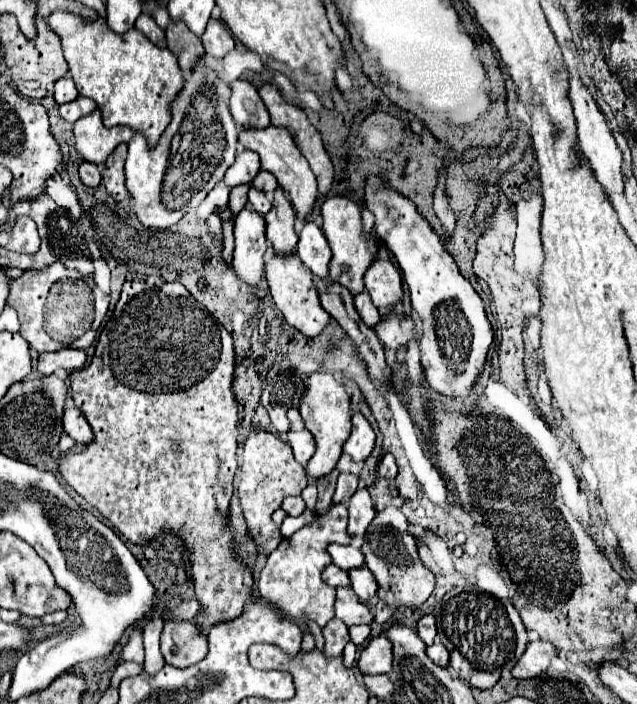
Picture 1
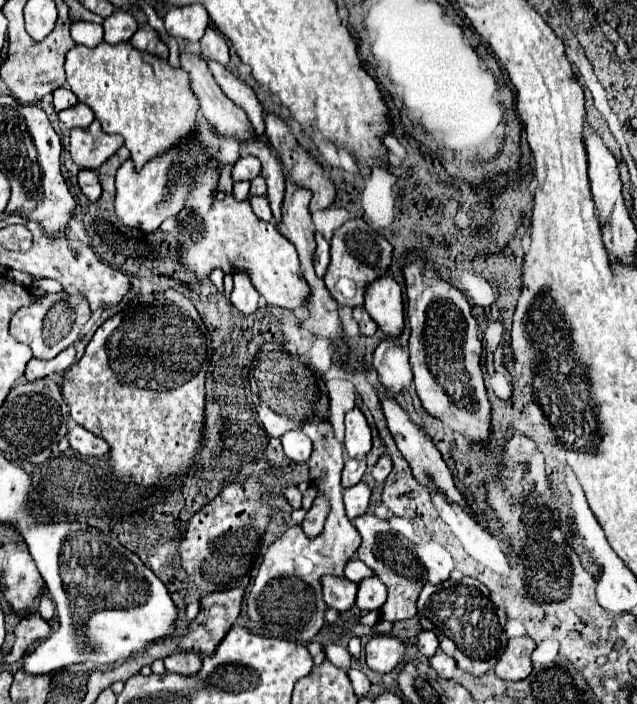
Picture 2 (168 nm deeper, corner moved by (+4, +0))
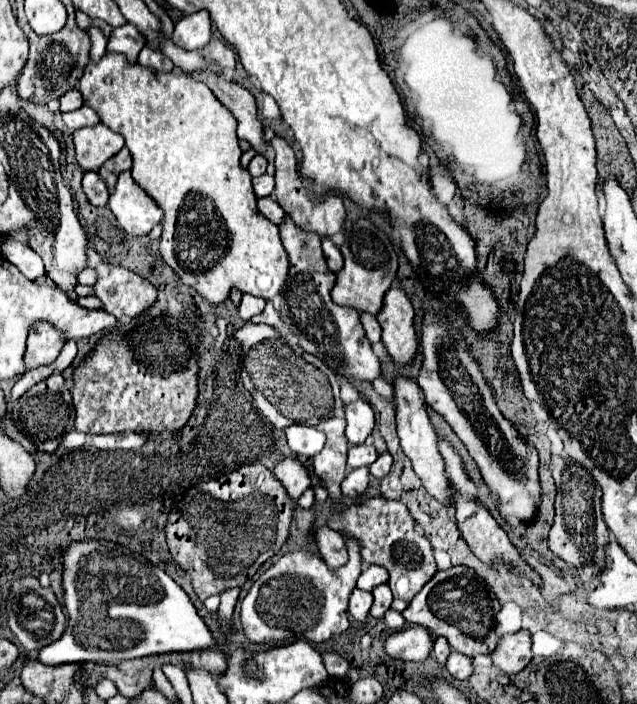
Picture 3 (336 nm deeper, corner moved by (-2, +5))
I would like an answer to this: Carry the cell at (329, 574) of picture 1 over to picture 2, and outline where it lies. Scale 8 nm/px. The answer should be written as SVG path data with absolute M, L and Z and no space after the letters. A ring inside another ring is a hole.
M323 575L321 577L321 585L323 585L323 597L325 603L337 611L349 611L355 603L355 595L357 595L357 585L349 583L349 579L341 577L331 577L331 575Z

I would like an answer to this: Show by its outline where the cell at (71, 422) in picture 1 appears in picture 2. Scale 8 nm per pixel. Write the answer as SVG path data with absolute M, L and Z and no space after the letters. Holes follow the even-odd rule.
M73 425L69 429L69 433L67 433L67 439L71 443L71 449L81 453L81 455L101 457L101 455L105 455L109 451L109 445L101 437L93 435L91 431L83 429L81 425Z

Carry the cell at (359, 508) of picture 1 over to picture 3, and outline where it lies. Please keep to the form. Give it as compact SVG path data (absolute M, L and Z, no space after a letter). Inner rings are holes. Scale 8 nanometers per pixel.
M363 466L359 470L349 470L345 480L341 482L341 490L343 490L343 494L355 498L365 492L367 484L369 484L369 468Z

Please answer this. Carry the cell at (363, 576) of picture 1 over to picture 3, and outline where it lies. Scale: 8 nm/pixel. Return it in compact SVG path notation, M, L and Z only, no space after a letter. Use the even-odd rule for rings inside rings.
M381 584L377 588L373 588L373 606L371 606L371 616L377 618L377 620L383 620L385 612L391 608L391 602L393 602L393 596L391 596L391 590L387 584Z

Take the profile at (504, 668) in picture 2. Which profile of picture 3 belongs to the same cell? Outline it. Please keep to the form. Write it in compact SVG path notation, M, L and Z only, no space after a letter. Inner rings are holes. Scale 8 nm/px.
M527 630L501 636L499 646L491 652L493 666L503 670L505 674L517 674L529 664L531 658L531 634Z

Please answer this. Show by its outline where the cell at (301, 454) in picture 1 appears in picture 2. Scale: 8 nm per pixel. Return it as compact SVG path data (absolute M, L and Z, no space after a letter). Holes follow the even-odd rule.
M287 431L281 437L281 441L283 441L283 451L289 459L293 459L297 463L309 461L313 445L311 445L311 439L307 435L303 435L301 431Z

